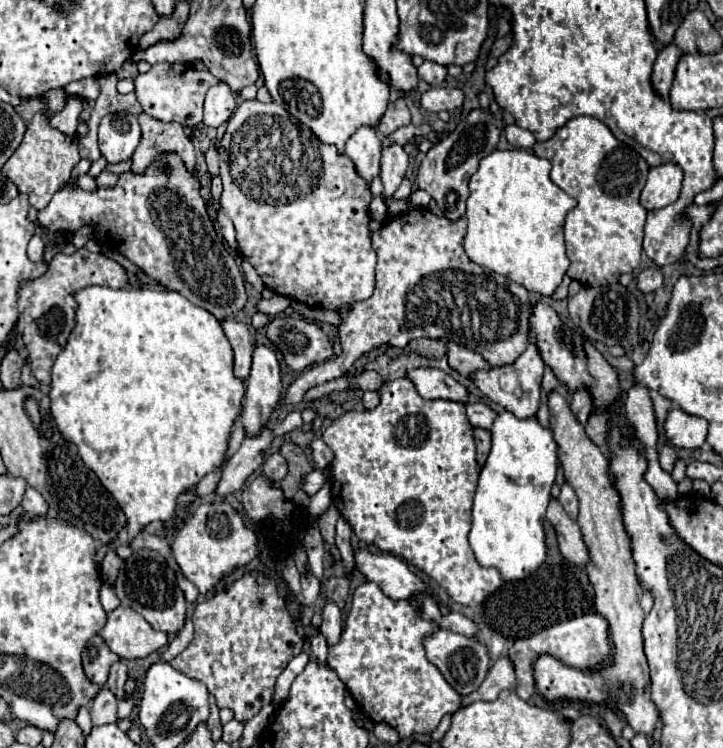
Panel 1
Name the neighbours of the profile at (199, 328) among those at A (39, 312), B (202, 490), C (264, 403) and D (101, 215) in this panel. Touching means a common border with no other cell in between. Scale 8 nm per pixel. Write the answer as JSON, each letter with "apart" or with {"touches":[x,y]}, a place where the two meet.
{"A":{"touches":[75,320]},"B":{"touches":[205,475]},"C":{"touches":[242,401]},"D":{"touches":[191,301]}}

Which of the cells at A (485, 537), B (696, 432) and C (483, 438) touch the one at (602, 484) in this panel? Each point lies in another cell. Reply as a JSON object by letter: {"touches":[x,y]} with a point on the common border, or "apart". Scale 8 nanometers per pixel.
{"A":{"touches":[556,444]},"B":"apart","C":"apart"}

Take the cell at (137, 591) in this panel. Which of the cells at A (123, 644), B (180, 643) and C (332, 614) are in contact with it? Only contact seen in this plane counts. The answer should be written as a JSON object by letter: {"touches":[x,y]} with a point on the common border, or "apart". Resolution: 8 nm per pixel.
{"A":{"touches":[144,618]},"B":{"touches":[183,625]},"C":"apart"}

